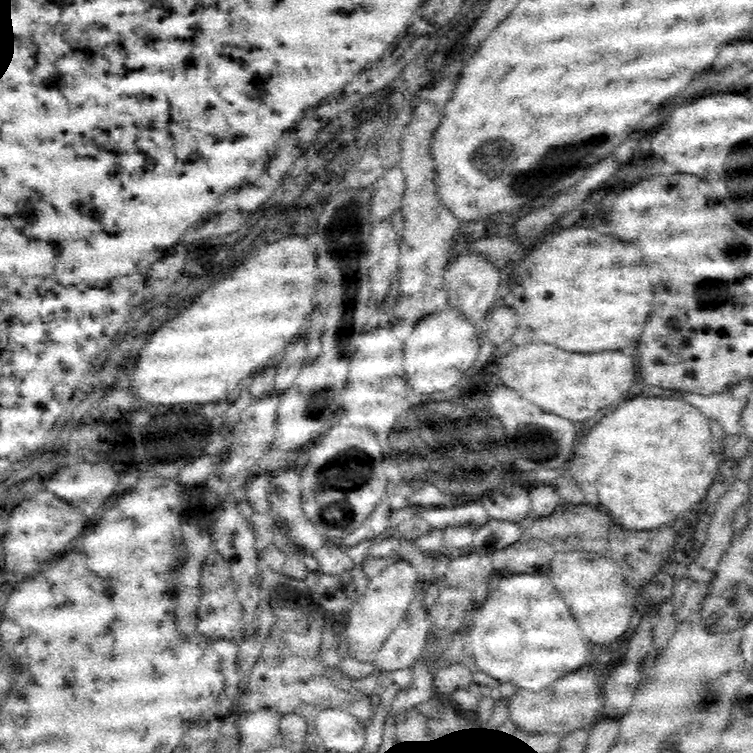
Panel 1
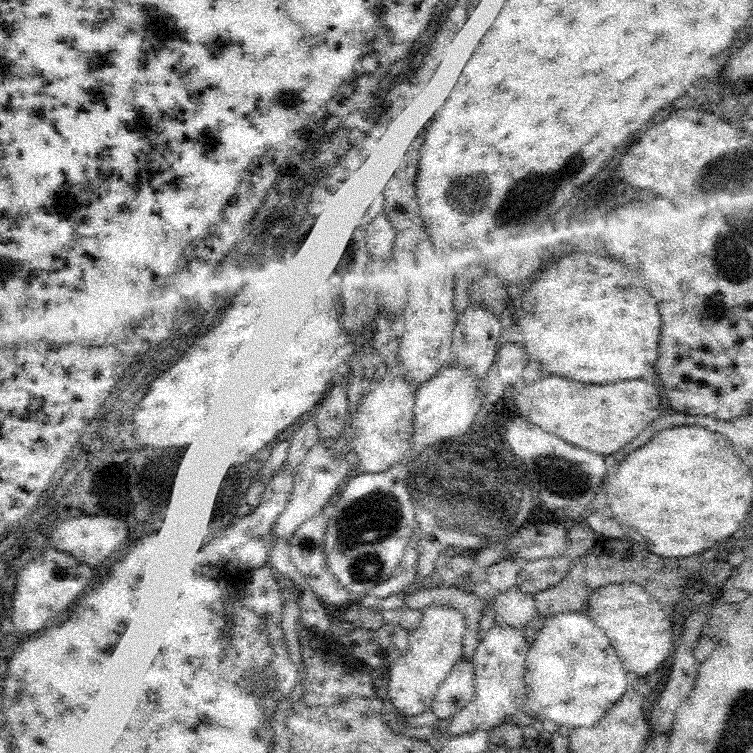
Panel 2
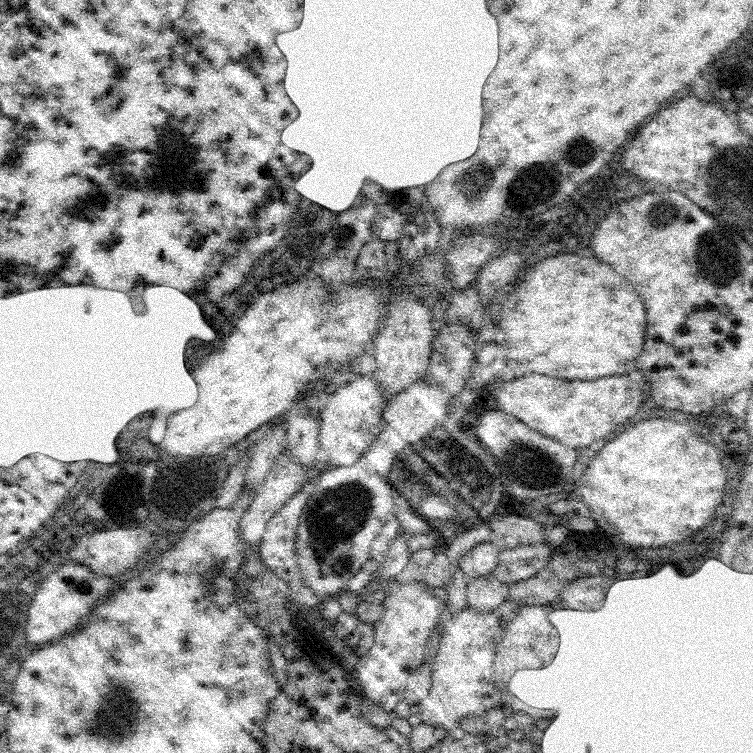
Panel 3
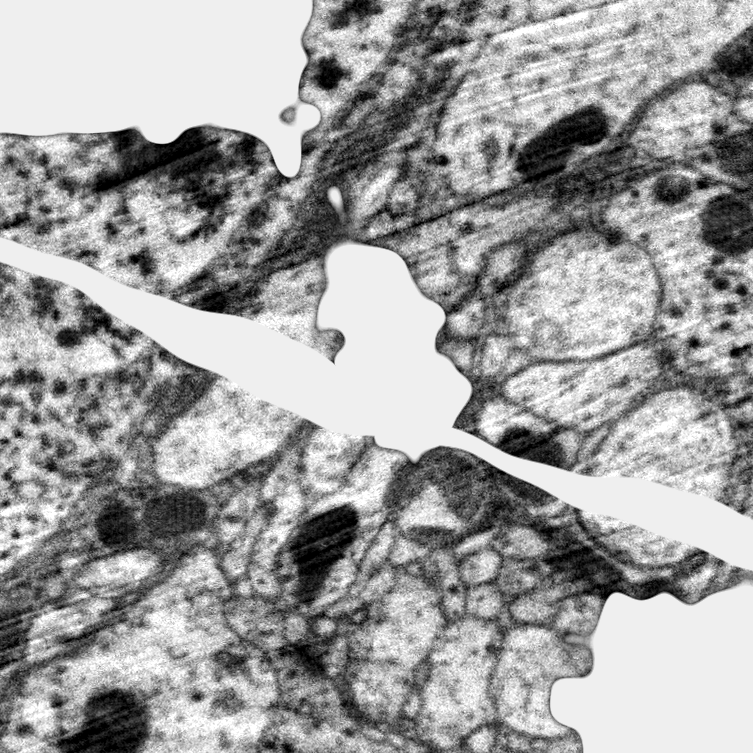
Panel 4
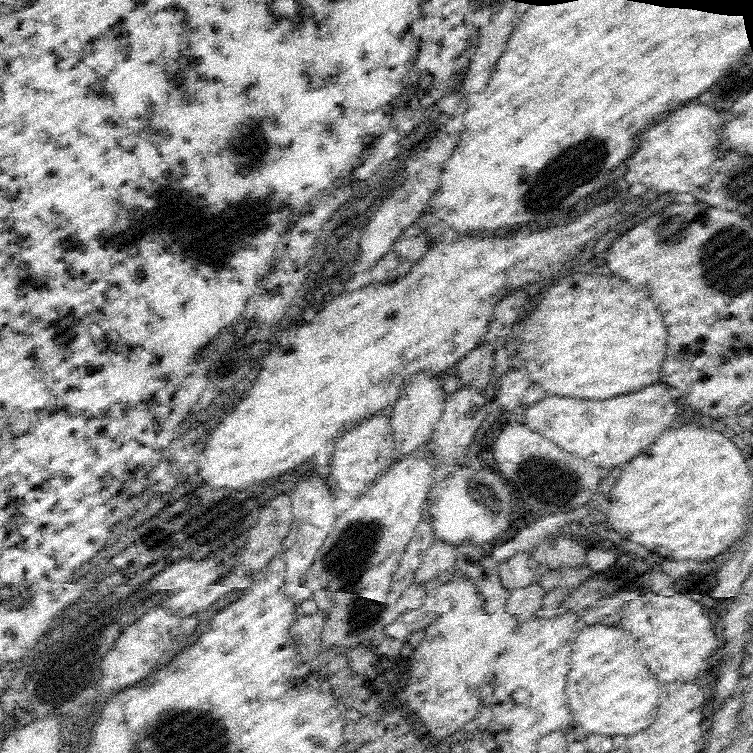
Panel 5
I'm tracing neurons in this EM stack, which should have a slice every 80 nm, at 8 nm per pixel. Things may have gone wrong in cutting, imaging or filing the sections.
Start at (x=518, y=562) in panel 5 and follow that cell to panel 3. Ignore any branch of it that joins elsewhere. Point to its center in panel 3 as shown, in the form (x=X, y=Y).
(x=482, y=559)

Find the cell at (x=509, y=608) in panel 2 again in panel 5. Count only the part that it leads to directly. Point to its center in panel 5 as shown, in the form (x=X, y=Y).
(x=525, y=601)

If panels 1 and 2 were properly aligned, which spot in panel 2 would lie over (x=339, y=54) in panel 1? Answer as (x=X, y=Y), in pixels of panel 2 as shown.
(x=284, y=97)

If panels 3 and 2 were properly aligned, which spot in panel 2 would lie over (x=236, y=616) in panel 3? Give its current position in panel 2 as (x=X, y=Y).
(x=256, y=619)

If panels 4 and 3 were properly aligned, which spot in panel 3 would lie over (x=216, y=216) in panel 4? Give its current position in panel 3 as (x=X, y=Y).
(x=208, y=236)

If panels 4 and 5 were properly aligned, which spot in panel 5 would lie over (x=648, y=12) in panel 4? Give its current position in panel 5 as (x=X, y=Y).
(x=641, y=40)

